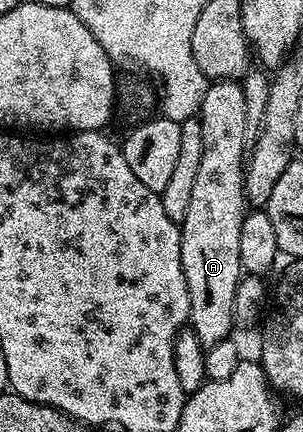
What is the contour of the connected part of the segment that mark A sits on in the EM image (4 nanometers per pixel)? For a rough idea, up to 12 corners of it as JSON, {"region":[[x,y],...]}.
{"region":[[213,81],[179,222],[190,328],[229,340],[242,278],[246,95]]}

